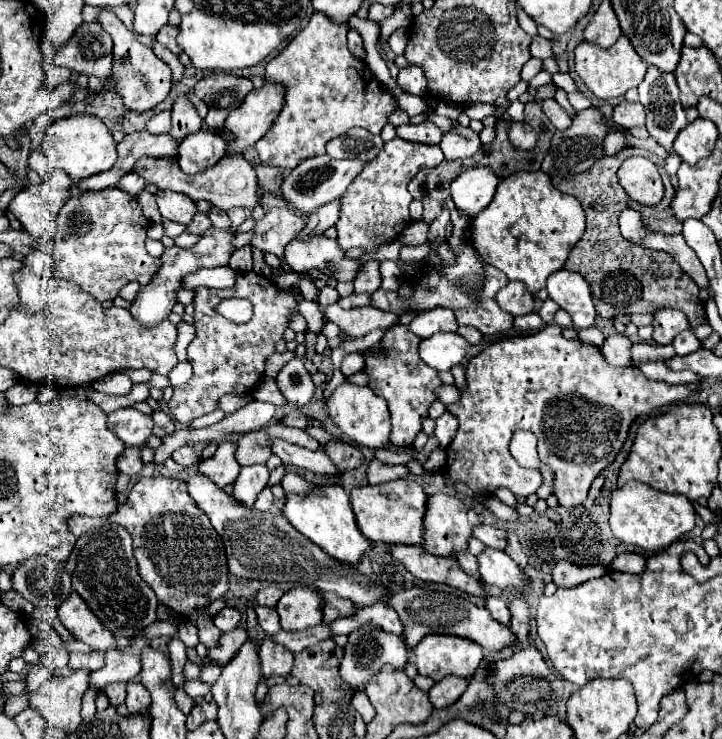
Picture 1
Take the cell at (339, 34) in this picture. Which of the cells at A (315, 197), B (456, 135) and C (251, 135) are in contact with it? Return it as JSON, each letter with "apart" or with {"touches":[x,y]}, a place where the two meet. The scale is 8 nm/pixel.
{"A":{"touches":[307,158]},"B":"apart","C":{"touches":[281,109]}}

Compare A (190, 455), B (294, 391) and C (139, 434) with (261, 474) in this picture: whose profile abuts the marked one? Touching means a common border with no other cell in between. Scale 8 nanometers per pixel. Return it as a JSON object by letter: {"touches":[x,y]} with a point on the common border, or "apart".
{"A":"apart","B":"apart","C":"apart"}

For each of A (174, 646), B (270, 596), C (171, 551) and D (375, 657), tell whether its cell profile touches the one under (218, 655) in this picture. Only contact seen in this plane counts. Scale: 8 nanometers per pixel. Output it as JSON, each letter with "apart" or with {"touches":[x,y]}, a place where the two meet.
{"A":"apart","B":"apart","C":{"touches":[217,643]},"D":"apart"}

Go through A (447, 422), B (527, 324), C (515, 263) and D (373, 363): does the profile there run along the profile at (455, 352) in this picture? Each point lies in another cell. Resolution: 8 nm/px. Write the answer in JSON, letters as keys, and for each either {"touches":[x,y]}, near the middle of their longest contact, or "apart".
{"A":"apart","B":"apart","C":"apart","D":{"touches":[424,360]}}

